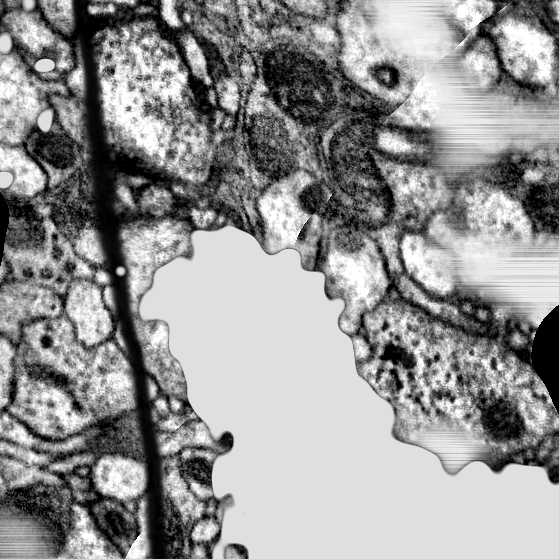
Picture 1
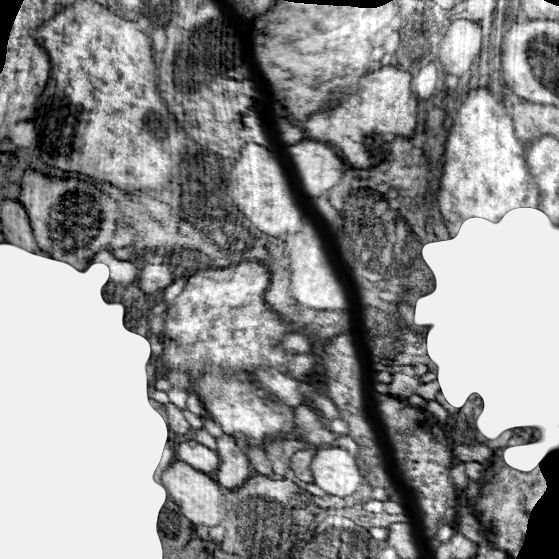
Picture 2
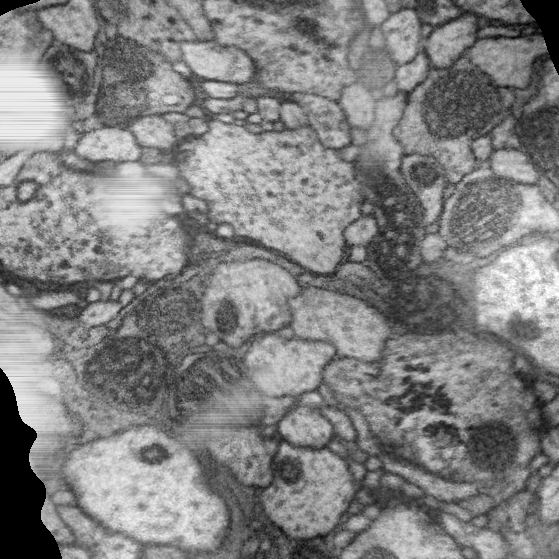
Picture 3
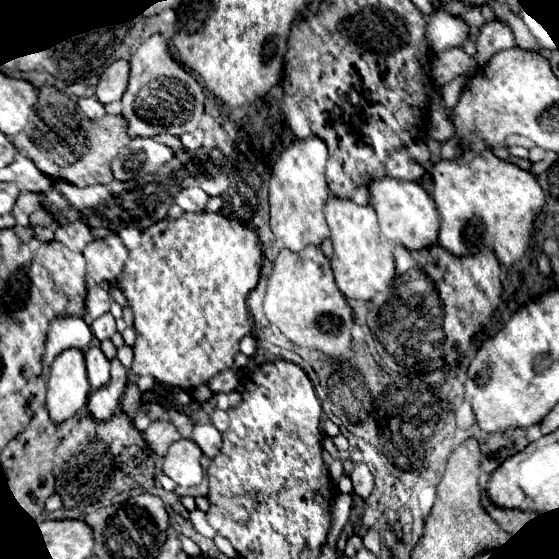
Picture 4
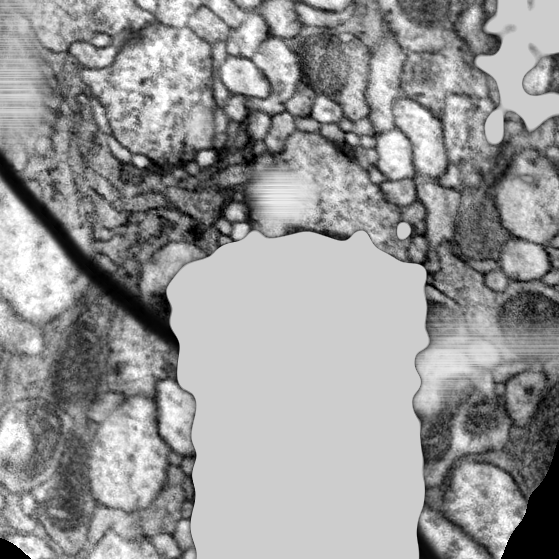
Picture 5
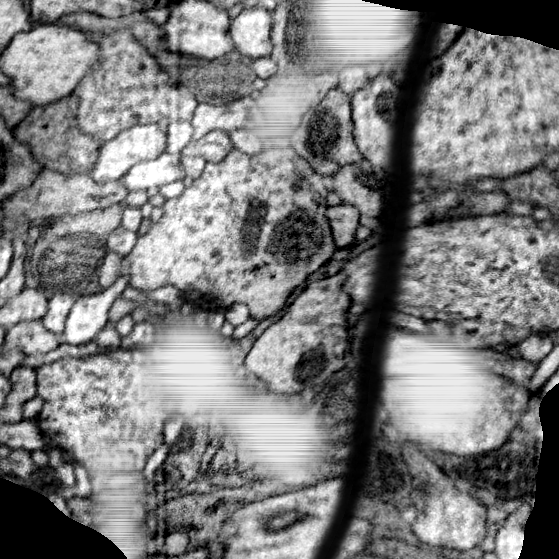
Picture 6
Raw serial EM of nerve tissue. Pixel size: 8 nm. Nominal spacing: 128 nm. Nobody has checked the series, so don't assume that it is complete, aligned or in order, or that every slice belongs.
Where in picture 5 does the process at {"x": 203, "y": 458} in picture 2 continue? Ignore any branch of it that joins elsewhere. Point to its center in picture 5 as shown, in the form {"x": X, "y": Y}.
{"x": 396, "y": 151}

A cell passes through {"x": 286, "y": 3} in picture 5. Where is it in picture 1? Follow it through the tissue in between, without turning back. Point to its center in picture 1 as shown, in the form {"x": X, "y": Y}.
{"x": 79, "y": 121}

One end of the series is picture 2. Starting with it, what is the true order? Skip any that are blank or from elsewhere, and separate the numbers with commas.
2, 4, 3, 1, 6, 5

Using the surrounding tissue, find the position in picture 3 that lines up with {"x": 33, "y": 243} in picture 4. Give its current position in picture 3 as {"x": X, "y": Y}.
{"x": 353, "y": 54}

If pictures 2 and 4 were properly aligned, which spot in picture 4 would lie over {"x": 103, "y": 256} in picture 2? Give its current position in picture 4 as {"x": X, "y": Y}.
{"x": 154, "y": 145}

